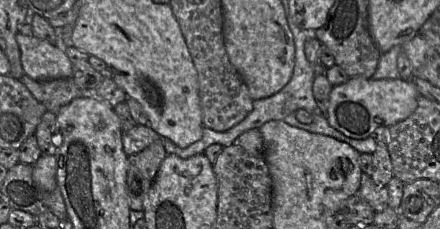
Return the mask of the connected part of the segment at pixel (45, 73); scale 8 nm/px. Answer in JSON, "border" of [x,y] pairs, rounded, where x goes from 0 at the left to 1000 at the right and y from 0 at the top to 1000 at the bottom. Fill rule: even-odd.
{"border":[[[36,148],[57,328],[82,354],[164,341],[166,284],[148,227],[107,179]]]}

